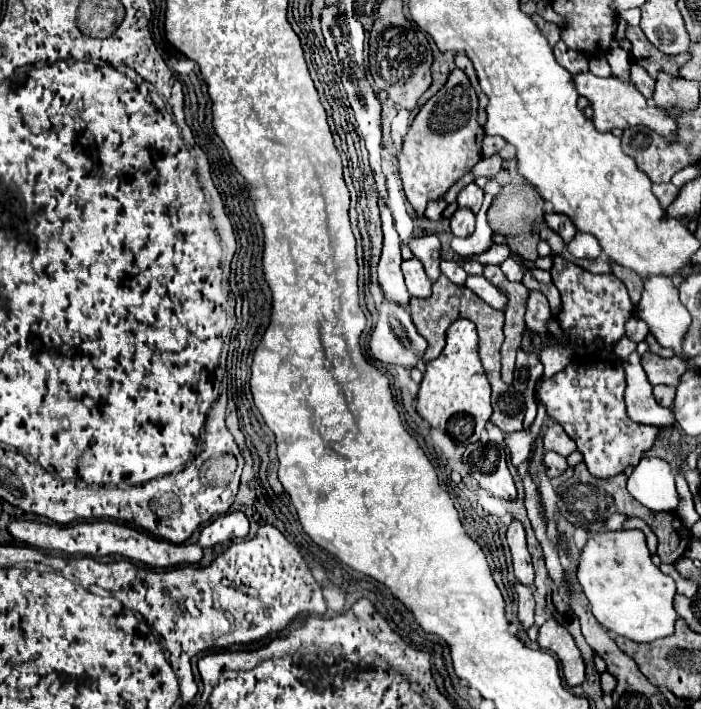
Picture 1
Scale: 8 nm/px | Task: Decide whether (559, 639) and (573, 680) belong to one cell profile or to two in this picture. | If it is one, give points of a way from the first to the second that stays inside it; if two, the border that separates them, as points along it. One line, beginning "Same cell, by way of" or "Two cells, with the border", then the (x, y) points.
Same cell, by way of (573, 660)

